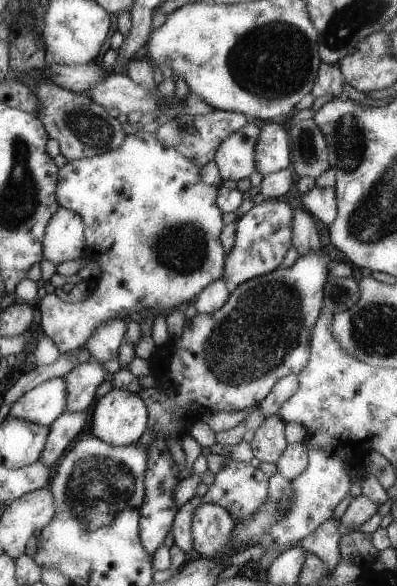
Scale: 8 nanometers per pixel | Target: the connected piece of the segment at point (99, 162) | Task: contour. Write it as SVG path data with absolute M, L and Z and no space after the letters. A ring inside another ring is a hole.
M147 131L127 134L123 143L116 149L111 149L103 154L84 158L81 160L69 160L67 165L59 168L58 187L56 190L58 203L64 209L77 213L84 222L84 237L87 248L87 256L90 262L95 262L101 269L101 275L92 283L91 293L85 301L79 303L65 303L65 301L40 301L36 302L38 330L45 333L59 349L61 354L71 352L81 348L88 338L102 325L107 324L109 320L126 321L129 317L135 316L142 310L154 313L155 315L169 315L177 308L183 308L191 305L199 293L216 280L224 278L224 264L227 254L224 251L220 241L220 236L224 227L223 211L217 206L218 189L217 186L206 185L201 180L202 167L194 164L185 155L178 153L174 148L162 144L156 137L156 133Z

